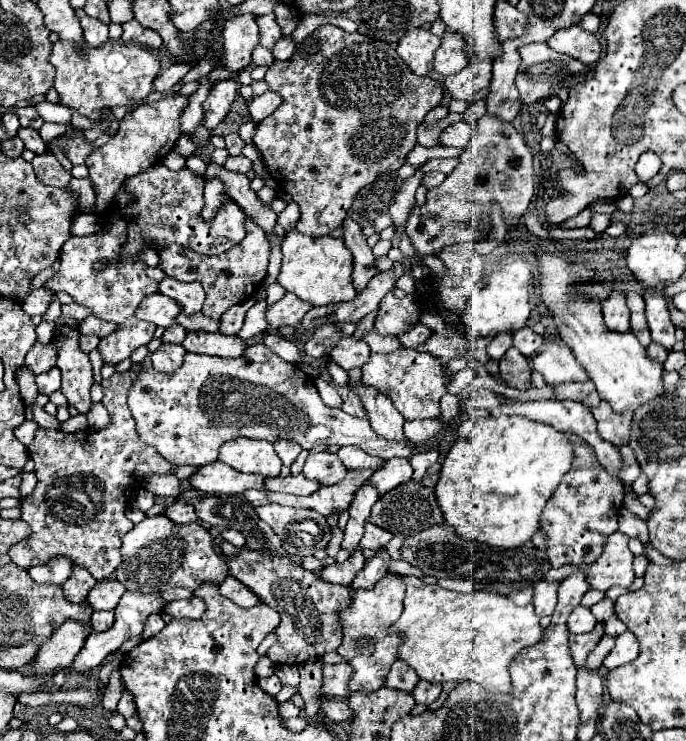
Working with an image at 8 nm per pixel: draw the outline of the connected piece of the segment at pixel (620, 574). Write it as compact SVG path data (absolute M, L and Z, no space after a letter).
M614 532L600 558L594 564L584 564L580 570L586 574L588 584L594 590L606 592L610 586L630 586L634 582L634 572L632 572L632 552L628 550L628 536L622 532Z

